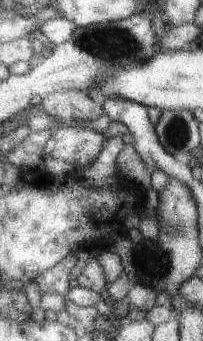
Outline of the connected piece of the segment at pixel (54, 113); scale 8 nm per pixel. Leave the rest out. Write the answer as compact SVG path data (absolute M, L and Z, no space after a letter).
M79 89L63 90L47 95L40 104L42 111L57 119L65 117L75 120L97 120L104 112L104 106L91 98L89 91Z

